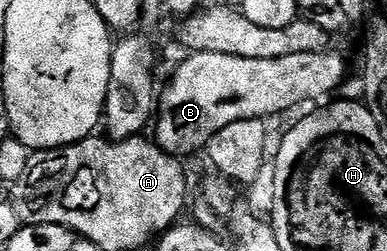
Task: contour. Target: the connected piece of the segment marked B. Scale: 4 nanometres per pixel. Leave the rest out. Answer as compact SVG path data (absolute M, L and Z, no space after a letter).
M329 48L326 50L319 50L318 52L298 52L294 56L282 56L278 60L250 60L243 58L237 54L223 54L222 52L202 52L197 54L195 52L187 55L188 59L181 64L176 70L176 75L173 76L169 82L168 87L163 87L162 93L158 98L158 109L154 115L154 130L156 126L156 135L154 141L157 146L160 146L165 153L171 156L185 156L184 154L192 154L195 150L203 151L211 138L218 132L222 132L222 128L226 128L226 124L234 124L238 120L254 120L255 118L261 120L269 120L275 114L284 114L287 110L292 110L295 106L300 106L303 102L312 102L315 98L324 98L327 94L335 95L340 86L343 85L345 79L349 77L348 66L344 63L344 58L340 54L335 54L335 49Z

